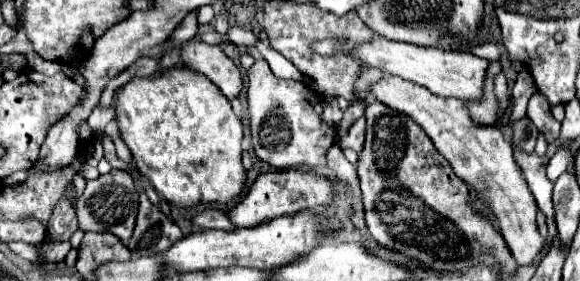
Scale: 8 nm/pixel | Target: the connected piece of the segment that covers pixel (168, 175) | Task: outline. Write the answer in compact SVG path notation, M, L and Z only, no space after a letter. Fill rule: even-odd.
M184 66L160 74L158 78L134 78L116 92L116 122L122 140L128 144L138 172L150 180L156 192L170 204L180 208L196 208L200 204L222 202L228 204L240 196L246 184L246 170L242 166L242 138L244 128L236 118L230 100L212 86L212 82Z

